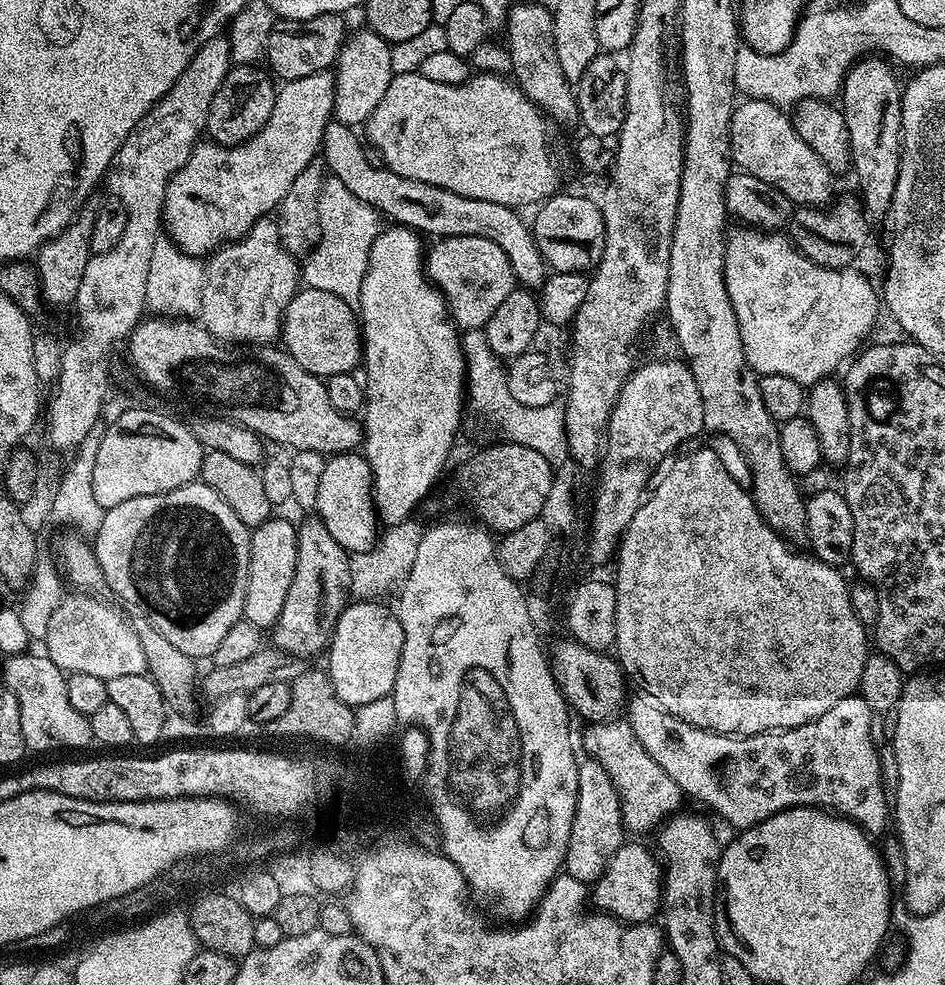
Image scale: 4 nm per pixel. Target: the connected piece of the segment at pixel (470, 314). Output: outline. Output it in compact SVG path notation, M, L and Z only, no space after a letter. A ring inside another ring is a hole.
M446 236L433 244L426 252L426 275L444 295L452 323L460 330L483 329L518 284L502 246L481 236Z

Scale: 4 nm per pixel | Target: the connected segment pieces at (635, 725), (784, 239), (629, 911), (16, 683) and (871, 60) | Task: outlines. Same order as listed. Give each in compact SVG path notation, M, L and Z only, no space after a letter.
M647 694L639 695L633 695L626 705L626 723L634 730L634 738L638 738L638 742L642 742L642 750L646 750L646 754L650 754L650 758L654 758L654 762L658 762L658 766L662 766L662 770L666 770L666 774L670 774L670 778L674 778L674 782L678 782L681 793L687 799L689 796L690 799L705 804L710 811L717 812L730 827L736 828L735 830L753 828L755 824L760 824L766 818L784 812L787 808L831 810L835 815L845 817L851 820L853 824L857 824L862 831L868 833L869 837L872 838L882 835L887 824L889 827L890 796L889 793L888 796L884 793L884 776L880 773L880 756L876 753L876 740L872 737L874 714L859 694L842 698L842 702L830 706L830 710L826 710L826 714L822 714L822 718L811 720L808 724L803 724L797 728L786 728L778 732L759 732L753 736L723 736L720 732L707 732L705 728L699 728L674 714L670 714L666 709L661 708L651 696Z
M736 226L733 232L731 229L724 242L724 282L737 318L742 350L752 371L760 376L782 374L782 378L794 378L794 382L805 386L829 379L835 373L832 371L865 343L880 312L882 316L877 289L875 292L871 282L856 271L855 267L823 268L810 262L787 235L765 234L747 226Z
M625 842L610 858L606 870L591 889L590 896L599 911L626 924L646 924L657 919L662 908L664 873L659 859L644 844Z
M32 650L20 652L3 661L5 664L2 684L14 694L14 698L18 698L18 710L22 710L22 738L25 749L29 753L52 752L55 748L84 748L87 744L91 745L93 743L91 719L78 714L78 710L74 710L74 706L70 703L70 697L66 694L67 675L47 654L35 656L34 652Z
M865 55L848 69L838 92L838 104L844 113L846 130L850 134L851 171L856 172L856 180L860 183L859 199L862 201L863 211L869 217L887 217L900 169L902 84L901 81L896 81L891 67L893 65L879 55Z

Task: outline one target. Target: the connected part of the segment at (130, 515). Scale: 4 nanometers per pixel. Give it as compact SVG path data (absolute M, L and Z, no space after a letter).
M193 482L178 490L170 490L166 494L150 494L142 498L130 498L118 506L107 509L102 518L101 528L94 535L94 549L104 575L107 591L112 591L121 600L121 602L119 601L121 605L129 604L133 608L131 610L133 613L144 616L151 626L158 630L159 634L162 634L171 645L182 650L184 654L193 658L200 658L200 656L208 658L211 657L214 650L218 650L218 646L222 642L223 636L229 632L230 626L234 626L234 622L238 622L243 617L248 571L250 570L251 541L252 533L242 522L242 518L238 518L238 514L234 514L234 510L230 510L230 506L226 506L226 502L222 502L222 498L218 498L218 494L214 494L214 490L210 490L210 486L206 486L202 482Z

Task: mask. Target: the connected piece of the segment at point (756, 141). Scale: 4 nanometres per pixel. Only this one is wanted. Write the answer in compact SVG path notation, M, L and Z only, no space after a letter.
M769 100L741 101L732 111L729 148L733 163L741 172L748 172L762 182L772 184L796 206L824 206L833 199L834 174L814 150L797 136L789 115Z

